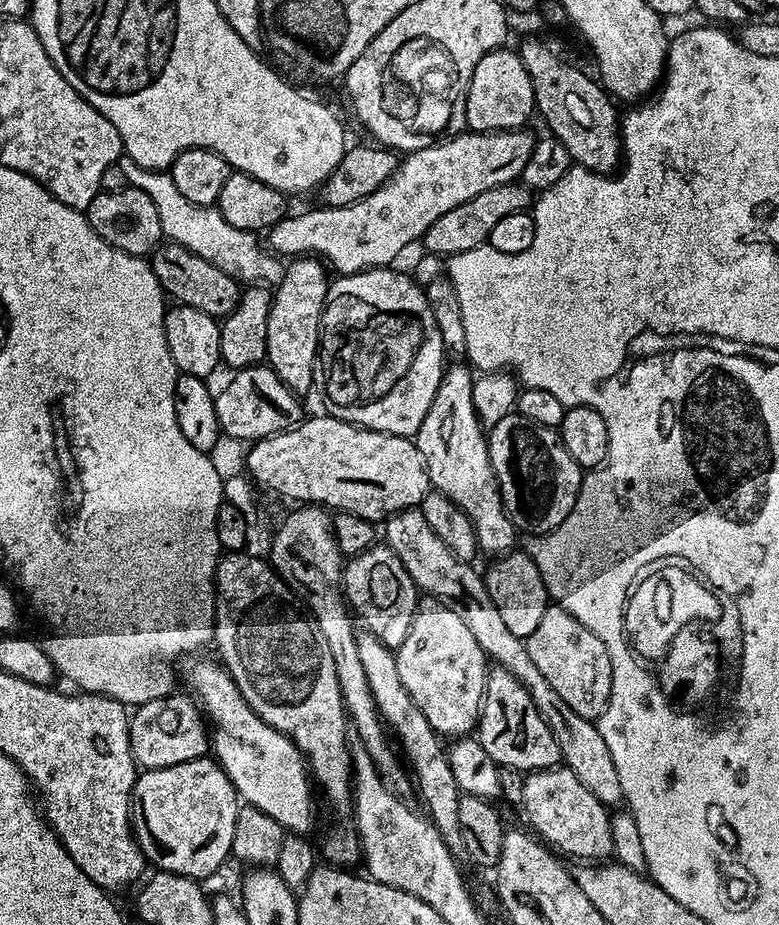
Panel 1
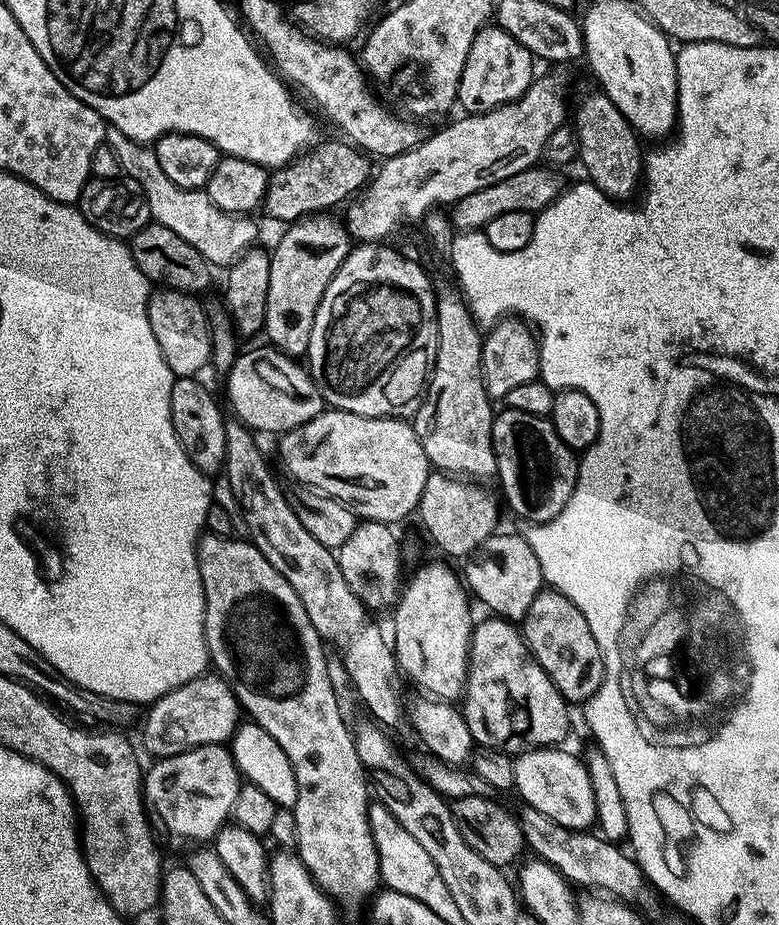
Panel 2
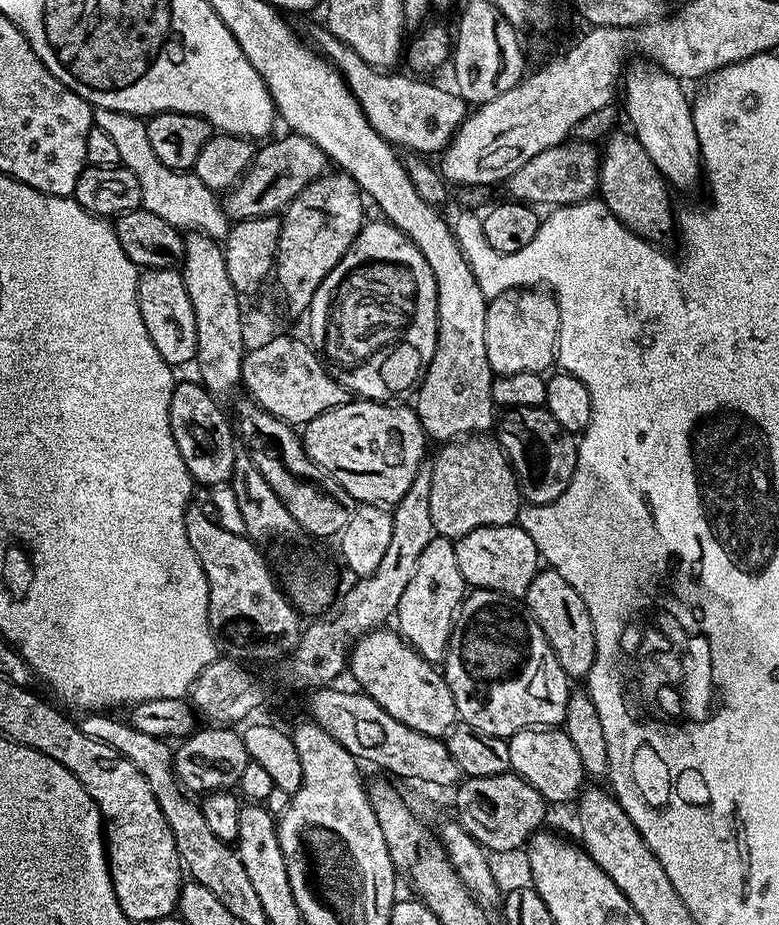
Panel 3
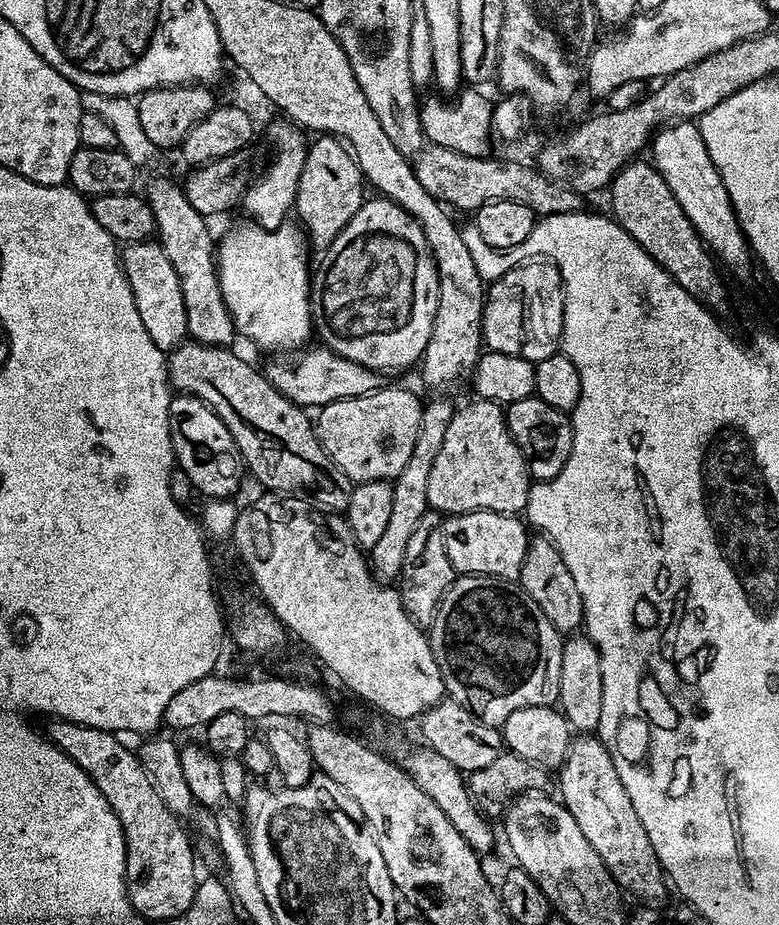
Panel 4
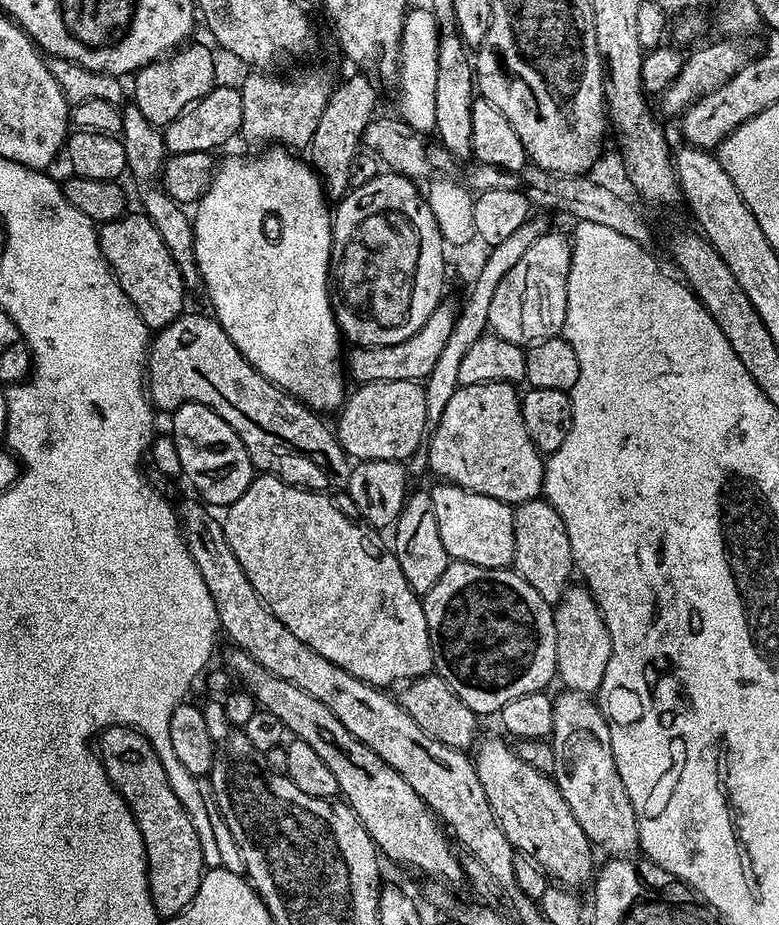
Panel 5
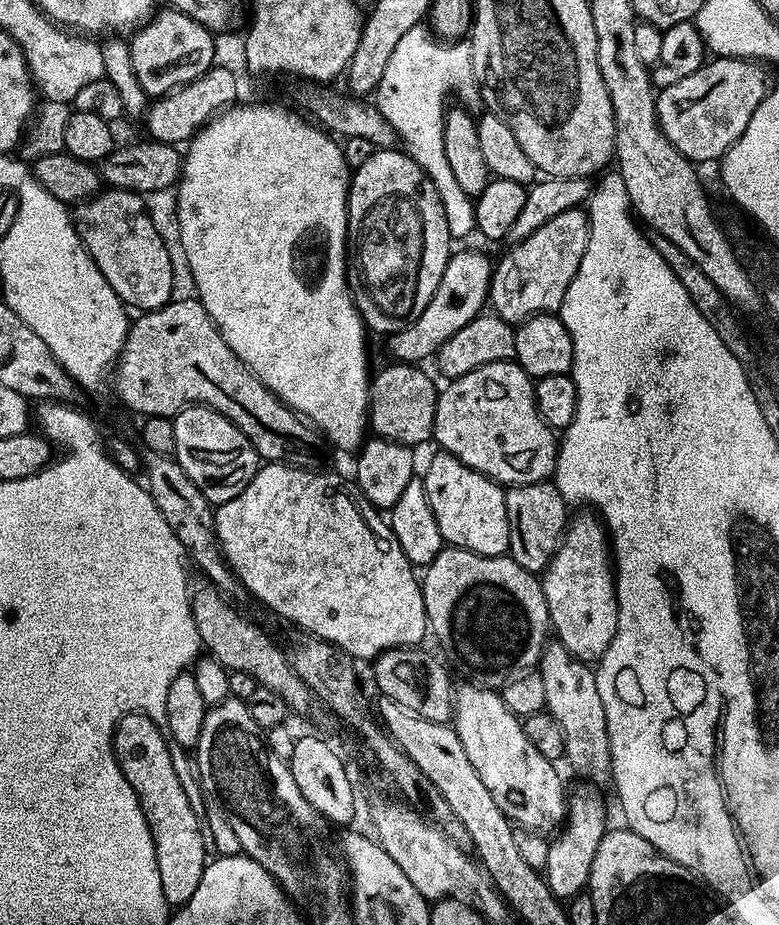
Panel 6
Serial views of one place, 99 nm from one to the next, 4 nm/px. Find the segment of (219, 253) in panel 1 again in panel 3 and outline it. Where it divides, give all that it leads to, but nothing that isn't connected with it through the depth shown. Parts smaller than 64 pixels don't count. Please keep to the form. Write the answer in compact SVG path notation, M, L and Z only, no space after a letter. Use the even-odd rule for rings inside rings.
M98 108L93 111L92 122L95 127L106 130L106 135L115 143L121 165L130 169L134 178L138 178L138 186L142 186L140 202L146 210L158 214L158 218L166 218L166 222L181 230L202 232L213 238L228 235L230 221L217 193L207 188L191 171L176 172L161 162L158 154L154 154L154 149L150 147L148 126L141 117Z

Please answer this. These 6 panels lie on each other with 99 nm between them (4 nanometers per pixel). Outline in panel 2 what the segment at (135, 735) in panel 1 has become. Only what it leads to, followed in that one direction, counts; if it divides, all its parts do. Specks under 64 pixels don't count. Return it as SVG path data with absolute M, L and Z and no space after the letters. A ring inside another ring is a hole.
M201 674L147 705L140 740L152 758L173 756L207 744L227 745L242 720L242 709L232 687L219 674Z

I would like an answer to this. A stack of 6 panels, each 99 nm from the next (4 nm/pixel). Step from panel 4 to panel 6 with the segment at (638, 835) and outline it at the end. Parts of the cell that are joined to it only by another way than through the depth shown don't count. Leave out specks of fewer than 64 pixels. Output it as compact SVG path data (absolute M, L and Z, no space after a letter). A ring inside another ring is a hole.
M549 642L540 656L538 675L546 690L545 709L564 735L563 759L580 776L600 780L612 771L612 755L606 726L606 710L598 694L596 673L585 661L574 658L558 642Z

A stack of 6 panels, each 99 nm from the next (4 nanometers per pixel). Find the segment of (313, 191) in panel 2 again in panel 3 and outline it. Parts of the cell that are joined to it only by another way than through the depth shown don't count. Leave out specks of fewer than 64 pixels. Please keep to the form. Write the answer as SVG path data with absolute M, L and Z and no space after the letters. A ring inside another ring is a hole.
M284 134L281 140L269 139L264 149L252 157L252 164L239 182L222 196L222 207L229 221L258 220L283 213L304 187L310 186L325 171L324 151L310 138Z

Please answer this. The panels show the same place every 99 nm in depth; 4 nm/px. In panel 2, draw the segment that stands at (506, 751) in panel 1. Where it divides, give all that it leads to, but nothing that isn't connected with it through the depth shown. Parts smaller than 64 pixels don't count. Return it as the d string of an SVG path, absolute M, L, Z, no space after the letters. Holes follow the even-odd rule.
M487 618L475 625L468 646L468 679L464 686L462 711L473 741L488 750L527 750L560 746L568 736L568 708L565 698L552 685L546 670L533 658L524 633L513 621Z

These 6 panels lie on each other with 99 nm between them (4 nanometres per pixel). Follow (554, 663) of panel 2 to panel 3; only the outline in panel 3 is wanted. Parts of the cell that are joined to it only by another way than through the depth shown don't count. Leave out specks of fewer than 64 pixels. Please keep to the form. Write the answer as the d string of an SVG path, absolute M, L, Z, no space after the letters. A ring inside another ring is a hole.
M548 566L537 571L522 600L528 615L538 622L542 634L546 634L546 642L550 642L564 673L570 678L587 677L596 661L596 635L590 610L586 610L582 594L578 594L578 590L574 590L574 586L570 586L562 574Z

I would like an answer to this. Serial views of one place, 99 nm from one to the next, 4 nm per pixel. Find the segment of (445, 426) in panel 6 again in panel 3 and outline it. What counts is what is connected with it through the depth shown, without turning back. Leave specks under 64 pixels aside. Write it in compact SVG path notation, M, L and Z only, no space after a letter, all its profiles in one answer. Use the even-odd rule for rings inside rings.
M473 434L445 443L441 448L444 449L437 454L436 460L431 461L433 478L430 489L430 521L433 522L435 535L455 542L470 534L470 530L517 523L522 507L520 484L516 481L508 455L500 449L499 440L488 434Z

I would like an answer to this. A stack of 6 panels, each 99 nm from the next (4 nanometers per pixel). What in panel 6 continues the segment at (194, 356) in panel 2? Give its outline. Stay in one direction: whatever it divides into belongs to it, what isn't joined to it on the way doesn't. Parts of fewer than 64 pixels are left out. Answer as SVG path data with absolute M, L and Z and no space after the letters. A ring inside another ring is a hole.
M109 187L74 208L76 229L90 258L94 258L98 270L102 270L102 278L110 282L114 294L118 294L118 298L129 309L140 308L136 310L141 313L161 308L174 296L172 256L144 200L141 193L129 192L127 188Z

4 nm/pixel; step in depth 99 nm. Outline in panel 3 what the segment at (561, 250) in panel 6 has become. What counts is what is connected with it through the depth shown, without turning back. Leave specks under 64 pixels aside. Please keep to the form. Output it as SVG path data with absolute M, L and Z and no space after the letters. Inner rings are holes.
M543 287L509 288L488 300L486 358L496 376L523 372L547 373L556 359L556 339L559 333L560 311L556 297Z

